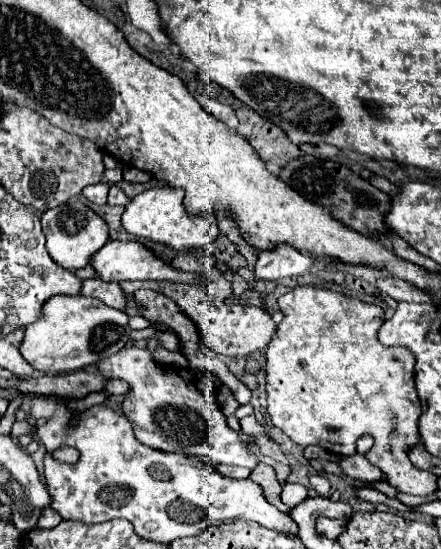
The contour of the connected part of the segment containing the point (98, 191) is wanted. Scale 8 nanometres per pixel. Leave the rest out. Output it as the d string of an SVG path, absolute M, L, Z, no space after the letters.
M100 182L100 184L86 186L86 188L82 190L82 194L84 194L90 202L94 202L94 204L106 204L106 194L108 194L108 188L110 188L110 184Z

